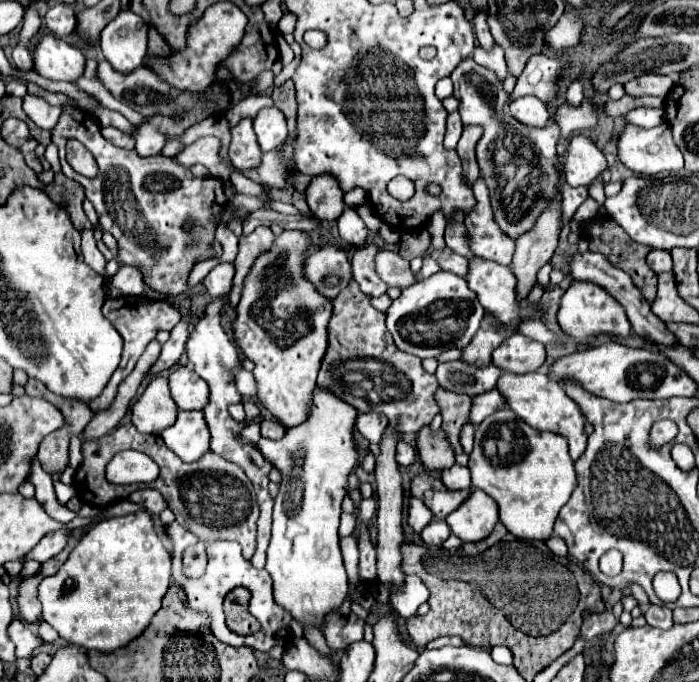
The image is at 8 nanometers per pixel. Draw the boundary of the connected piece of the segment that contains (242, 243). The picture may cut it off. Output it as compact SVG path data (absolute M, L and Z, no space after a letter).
M257 227L253 233L249 235L243 235L239 239L239 253L237 253L237 259L235 259L235 281L233 281L233 289L229 293L229 305L232 308L237 307L239 303L239 297L241 297L241 291L243 291L243 283L245 283L245 277L249 275L255 259L271 249L271 243L275 241L275 235L269 227Z

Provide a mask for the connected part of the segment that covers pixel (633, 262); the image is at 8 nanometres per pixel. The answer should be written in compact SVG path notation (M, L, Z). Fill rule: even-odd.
M597 215L593 219L587 219L581 223L581 237L585 237L589 241L589 251L597 251L597 253L603 253L609 263L621 271L625 271L631 281L635 283L635 287L639 287L641 295L653 303L655 299L655 293L657 293L657 273L651 271L651 267L647 265L647 253L651 251L647 245L639 245L635 243L609 215Z

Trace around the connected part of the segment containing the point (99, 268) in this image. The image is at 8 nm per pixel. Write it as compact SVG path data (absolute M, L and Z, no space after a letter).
M83 231L81 237L83 237L81 249L83 249L85 263L91 265L97 273L103 275L103 279L107 281L107 293L109 293L109 297L117 297L119 291L113 289L113 287L109 287L109 275L105 275L105 263L107 263L107 261L105 261L105 257L103 257L103 253L97 249L97 243L95 243L95 239L93 239L93 231Z

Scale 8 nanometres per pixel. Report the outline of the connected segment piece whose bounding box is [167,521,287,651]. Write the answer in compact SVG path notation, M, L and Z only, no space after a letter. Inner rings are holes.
M177 521L173 525L167 527L167 533L173 541L173 579L177 583L181 583L181 587L185 589L185 595L187 595L187 605L195 611L201 611L201 613L207 613L209 619L211 619L211 631L215 633L215 637L227 645L247 645L247 647L253 647L255 651L269 651L275 643L277 643L277 627L281 627L283 631L283 637L287 637L287 631L281 623L283 619L283 609L275 603L273 599L273 581L269 577L269 573L265 569L255 569L243 555L241 555L241 547L239 543L235 541L213 541L211 545L207 545L207 571L199 577L199 579L189 579L185 577L183 573L183 565L181 565L181 559L183 559L183 551L189 547L189 545L195 545L197 543L197 537L183 529ZM235 587L247 587L253 597L249 601L249 611L257 617L257 621L261 623L261 637L239 637L237 633L233 633L227 623L225 623L225 613L223 613L223 599L225 595L235 589Z

